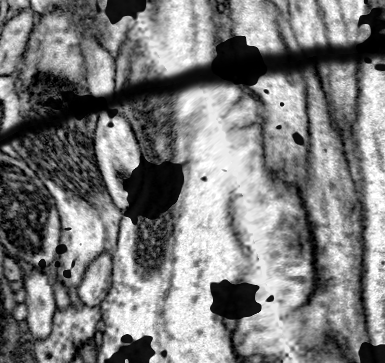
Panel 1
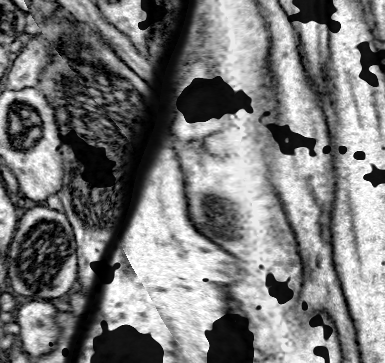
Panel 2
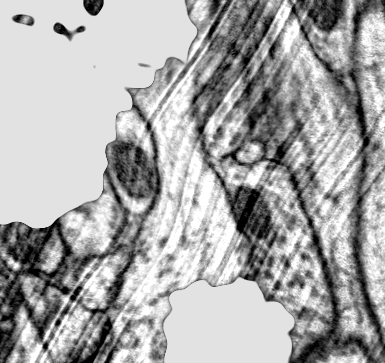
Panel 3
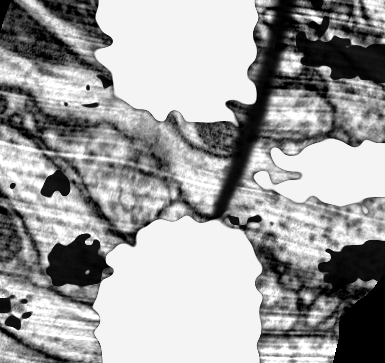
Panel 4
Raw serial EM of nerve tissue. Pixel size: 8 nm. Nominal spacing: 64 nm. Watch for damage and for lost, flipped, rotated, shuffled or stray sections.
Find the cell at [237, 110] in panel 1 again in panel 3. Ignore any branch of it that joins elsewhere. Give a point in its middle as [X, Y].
[251, 154]

